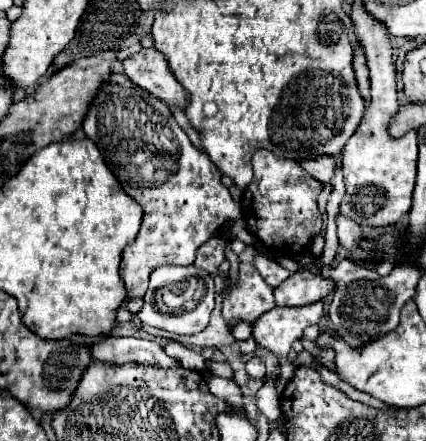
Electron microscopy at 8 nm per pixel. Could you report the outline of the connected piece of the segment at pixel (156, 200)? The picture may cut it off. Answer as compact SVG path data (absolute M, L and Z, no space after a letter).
M112 72L108 82L104 82L100 90L94 94L94 100L82 120L82 130L98 146L100 154L104 156L104 162L120 182L122 190L130 198L134 198L144 210L140 232L136 240L124 248L120 262L120 274L126 284L128 298L144 296L148 288L148 276L154 268L162 264L178 264L178 266L192 264L196 248L204 244L204 240L210 240L216 234L216 230L224 226L224 222L240 218L240 206L232 200L228 188L222 184L222 174L212 164L208 154L194 148L194 144L190 142L186 132L178 126L170 108L162 100L156 100L150 92L144 92L144 88L136 88L124 74Z

